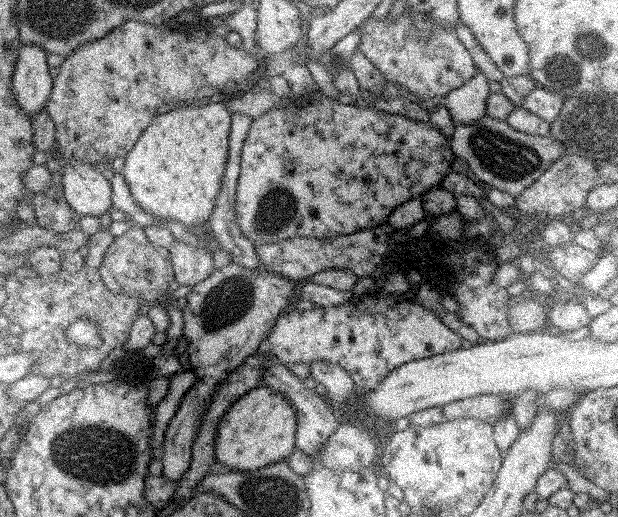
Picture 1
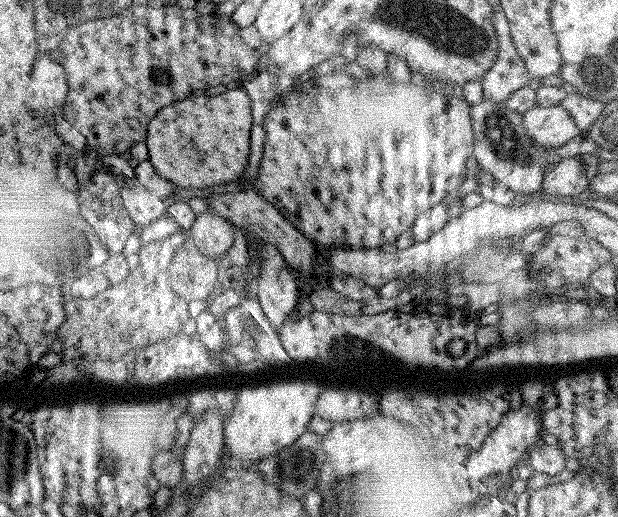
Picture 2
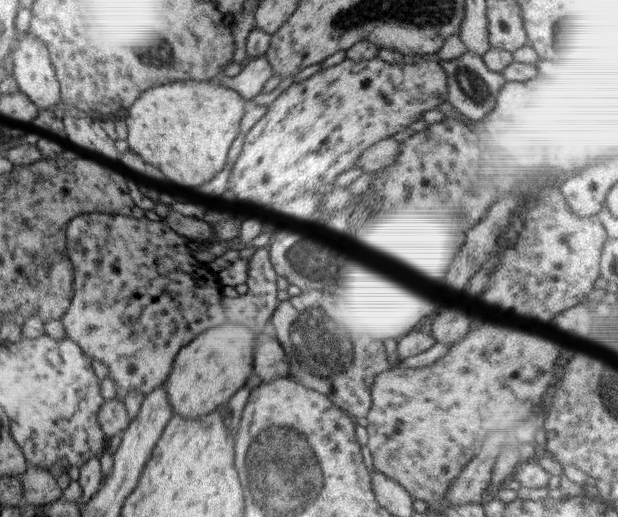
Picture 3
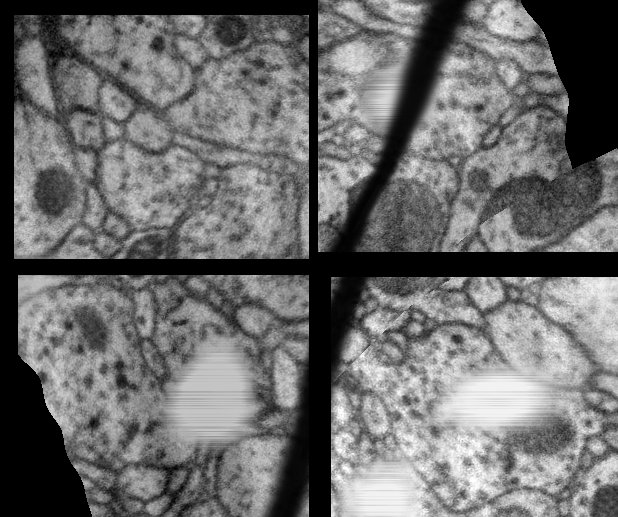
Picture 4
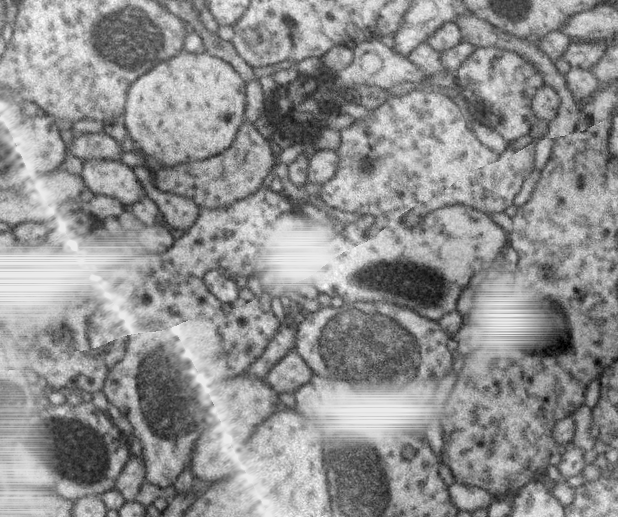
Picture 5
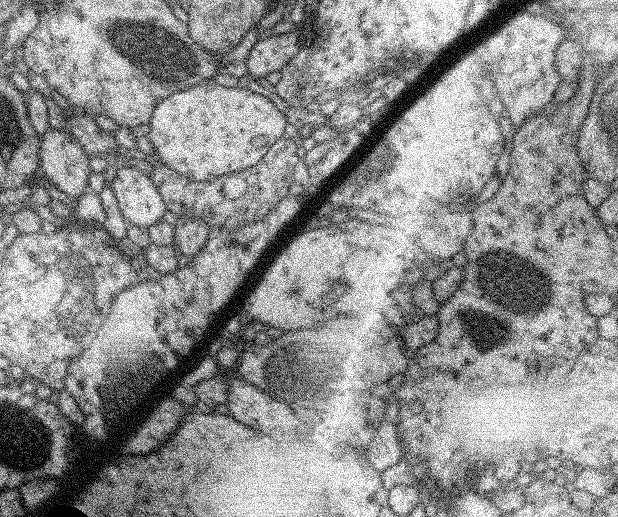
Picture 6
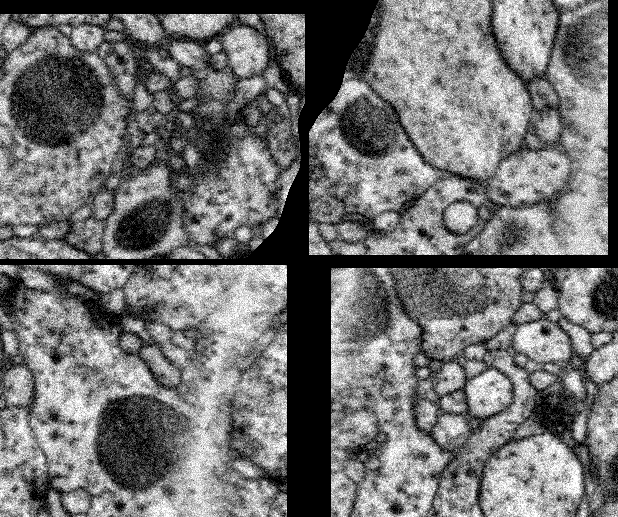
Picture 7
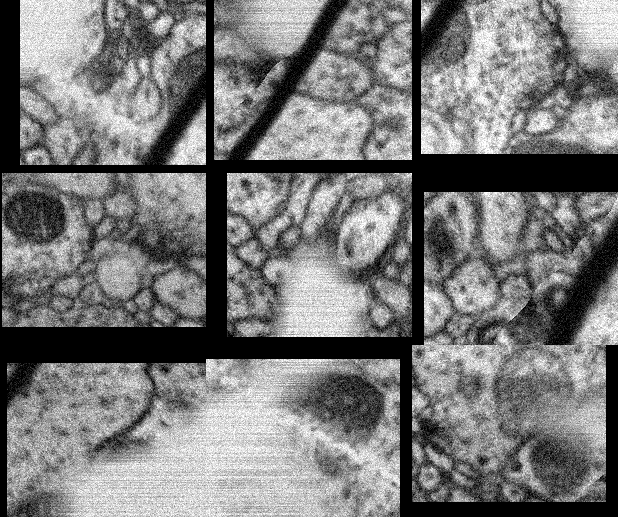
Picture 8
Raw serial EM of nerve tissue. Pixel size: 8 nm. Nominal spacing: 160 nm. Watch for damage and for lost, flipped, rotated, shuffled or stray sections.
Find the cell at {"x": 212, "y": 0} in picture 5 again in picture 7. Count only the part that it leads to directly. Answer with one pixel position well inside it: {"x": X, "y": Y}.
{"x": 245, "y": 50}

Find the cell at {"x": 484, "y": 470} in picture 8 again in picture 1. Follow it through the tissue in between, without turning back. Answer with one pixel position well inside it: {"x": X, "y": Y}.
{"x": 44, "y": 308}

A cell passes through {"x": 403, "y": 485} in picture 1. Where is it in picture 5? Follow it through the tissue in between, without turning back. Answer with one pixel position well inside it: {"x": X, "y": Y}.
{"x": 561, "y": 324}

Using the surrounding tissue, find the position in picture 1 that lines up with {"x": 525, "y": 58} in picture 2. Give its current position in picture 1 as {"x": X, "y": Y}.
{"x": 488, "y": 62}

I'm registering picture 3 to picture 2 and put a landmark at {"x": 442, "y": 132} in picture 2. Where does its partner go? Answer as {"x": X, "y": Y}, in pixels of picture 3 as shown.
{"x": 427, "y": 88}

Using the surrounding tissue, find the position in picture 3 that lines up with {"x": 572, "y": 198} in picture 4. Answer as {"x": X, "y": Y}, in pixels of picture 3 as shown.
{"x": 271, "y": 486}

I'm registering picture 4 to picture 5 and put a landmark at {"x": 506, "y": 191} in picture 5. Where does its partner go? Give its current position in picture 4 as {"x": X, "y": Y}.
{"x": 276, "y": 181}

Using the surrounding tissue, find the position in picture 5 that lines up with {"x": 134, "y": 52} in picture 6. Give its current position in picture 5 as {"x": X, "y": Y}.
{"x": 97, "y": 46}

